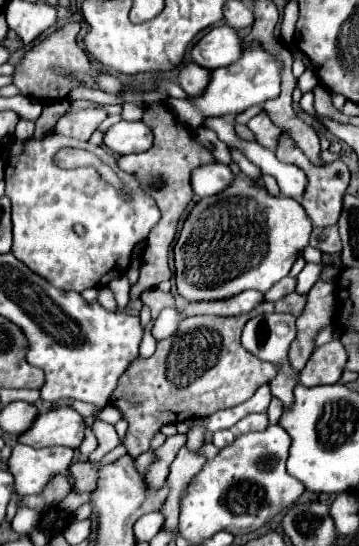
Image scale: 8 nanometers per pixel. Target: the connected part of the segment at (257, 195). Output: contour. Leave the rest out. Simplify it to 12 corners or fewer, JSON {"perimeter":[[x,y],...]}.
{"perimeter":[[240,172],[174,246],[190,302],[264,294],[308,246],[300,202]]}

